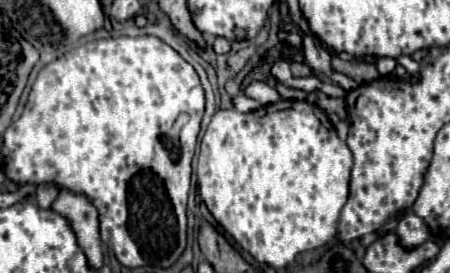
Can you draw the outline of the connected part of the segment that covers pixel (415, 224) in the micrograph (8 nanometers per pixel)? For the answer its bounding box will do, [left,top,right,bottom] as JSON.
[397,214,429,248]

